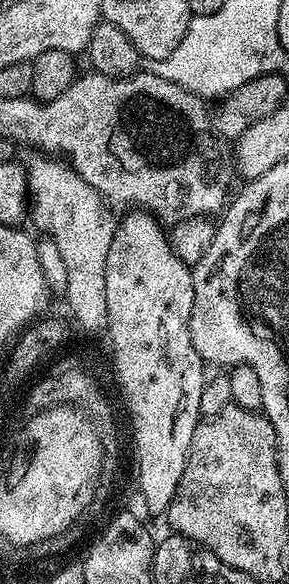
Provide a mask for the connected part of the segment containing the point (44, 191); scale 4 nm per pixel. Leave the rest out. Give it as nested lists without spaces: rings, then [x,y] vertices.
[[[23,148],[19,160],[27,173],[30,217],[61,251],[66,266],[67,289],[64,299],[75,310],[73,320],[84,324],[85,334],[103,334],[108,328],[106,304],[106,260],[116,232],[107,202],[89,182],[82,179],[71,164],[47,157],[37,148]]]

